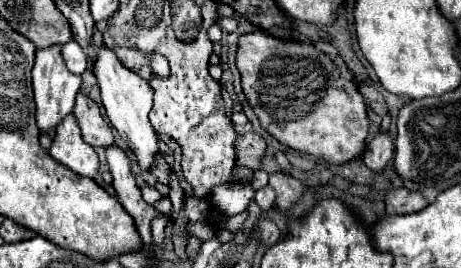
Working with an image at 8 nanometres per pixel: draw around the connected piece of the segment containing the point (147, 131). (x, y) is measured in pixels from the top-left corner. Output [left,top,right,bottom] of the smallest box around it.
[94,46,160,170]

